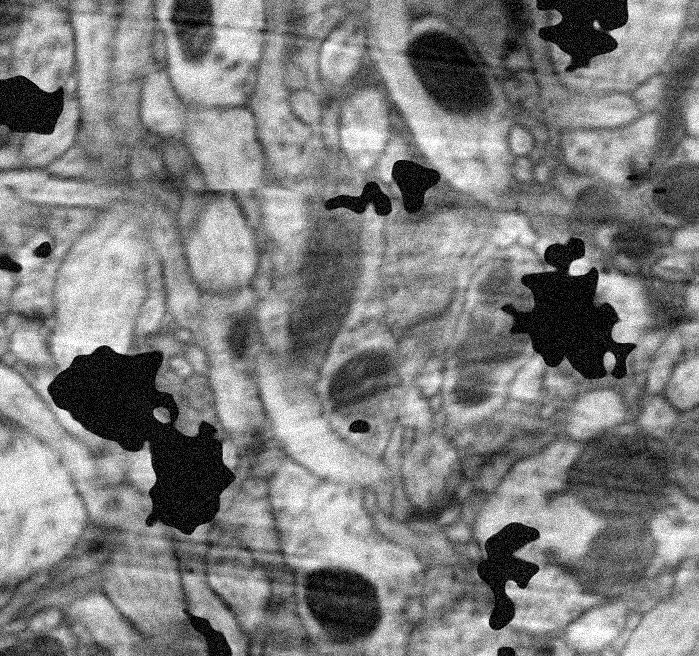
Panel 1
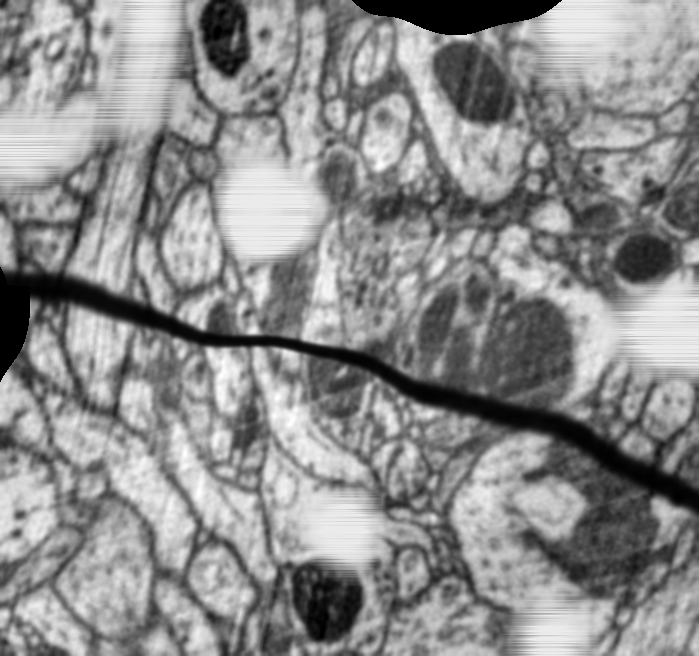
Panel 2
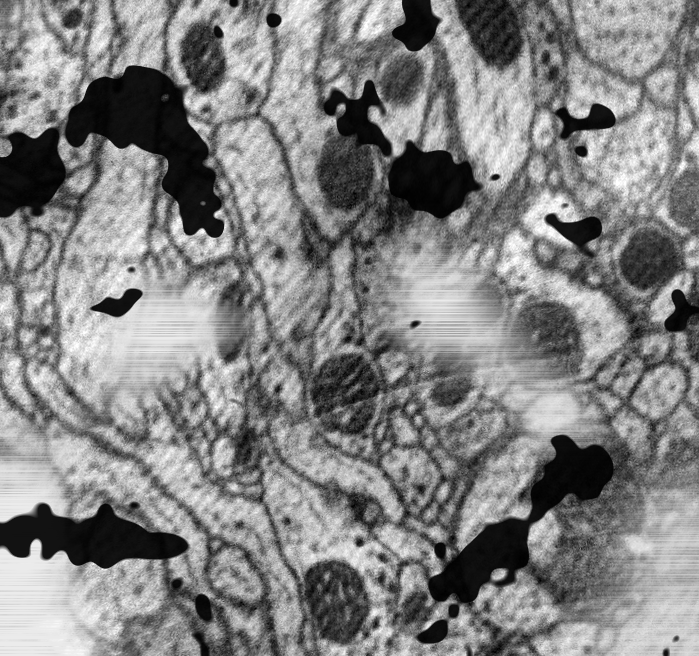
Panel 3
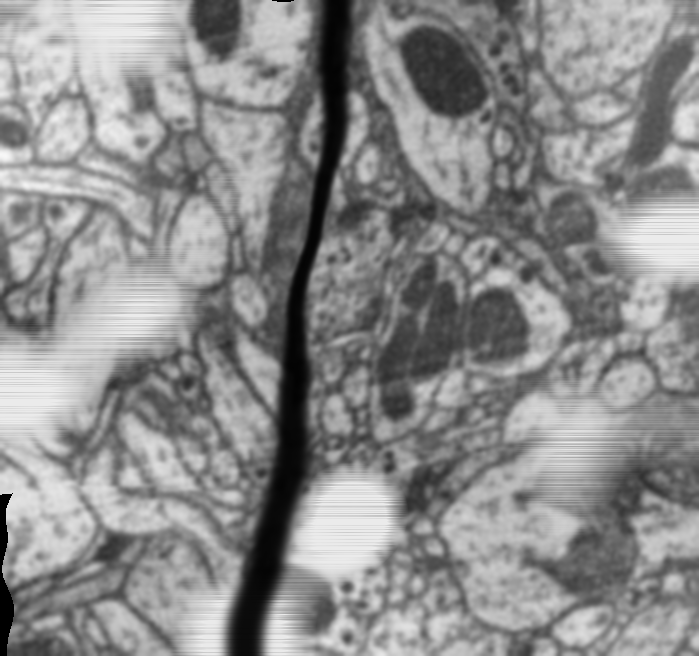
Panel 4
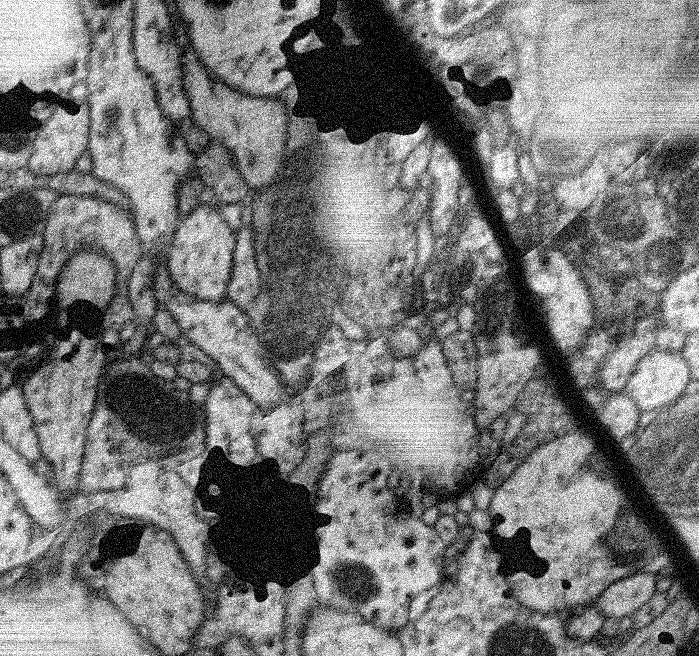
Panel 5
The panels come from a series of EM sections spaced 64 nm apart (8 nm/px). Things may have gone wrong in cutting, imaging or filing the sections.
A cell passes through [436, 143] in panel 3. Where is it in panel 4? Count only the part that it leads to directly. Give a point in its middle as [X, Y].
[368, 168]

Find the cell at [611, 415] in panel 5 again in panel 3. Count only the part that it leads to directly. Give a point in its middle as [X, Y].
[638, 434]

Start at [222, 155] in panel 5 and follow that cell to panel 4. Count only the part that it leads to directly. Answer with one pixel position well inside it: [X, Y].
[219, 187]

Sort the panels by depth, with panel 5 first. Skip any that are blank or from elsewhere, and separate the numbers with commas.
5, 4, 1, 2, 3

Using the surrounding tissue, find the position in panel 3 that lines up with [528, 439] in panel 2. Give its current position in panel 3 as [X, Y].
[519, 460]

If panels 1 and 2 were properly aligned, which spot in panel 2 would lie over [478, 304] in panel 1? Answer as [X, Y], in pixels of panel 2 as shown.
[417, 338]

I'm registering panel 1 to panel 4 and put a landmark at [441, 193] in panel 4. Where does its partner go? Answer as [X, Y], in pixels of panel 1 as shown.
[464, 187]

